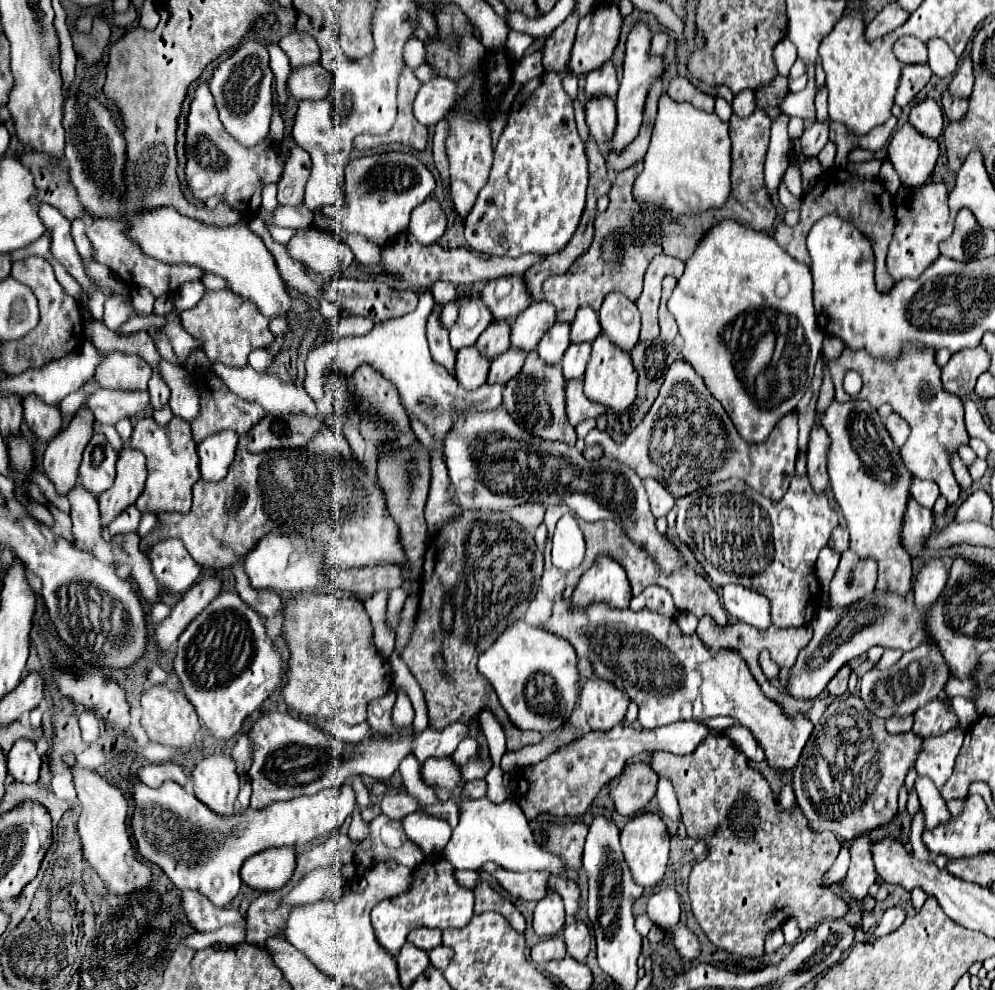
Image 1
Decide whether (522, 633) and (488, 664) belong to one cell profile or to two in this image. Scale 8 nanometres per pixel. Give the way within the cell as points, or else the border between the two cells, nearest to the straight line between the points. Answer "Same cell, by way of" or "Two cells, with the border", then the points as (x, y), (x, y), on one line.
Same cell, by way of (506, 651)

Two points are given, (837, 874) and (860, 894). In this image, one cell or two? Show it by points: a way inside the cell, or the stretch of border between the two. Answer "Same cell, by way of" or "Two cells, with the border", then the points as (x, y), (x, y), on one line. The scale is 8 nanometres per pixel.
Two cells, with the border (839, 883), (839, 881), (842, 880), (844, 876), (846, 876), (846, 872), (849, 868), (850, 853), (848, 844)

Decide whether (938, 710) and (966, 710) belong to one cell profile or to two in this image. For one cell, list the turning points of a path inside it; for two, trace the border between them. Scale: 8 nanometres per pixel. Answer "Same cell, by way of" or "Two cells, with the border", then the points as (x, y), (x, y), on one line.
Two cells, with the border (949, 702), (952, 705), (955, 714), (957, 715), (957, 718), (959, 720), (959, 726)

